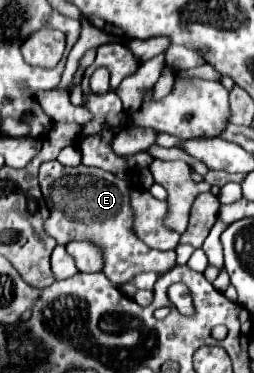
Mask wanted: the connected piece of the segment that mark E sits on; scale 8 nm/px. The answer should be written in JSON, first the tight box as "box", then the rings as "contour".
{"box":[40,162,174,284],"contour":[[[44,162],[40,166],[40,190],[46,196],[50,210],[44,222],[46,234],[58,244],[66,246],[72,240],[88,240],[102,250],[102,272],[112,284],[130,282],[142,272],[156,272],[164,276],[174,266],[174,250],[154,250],[134,234],[134,214],[130,206],[130,184],[112,172],[88,166],[62,166],[60,162]]]}

